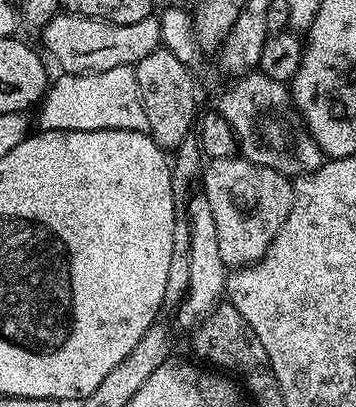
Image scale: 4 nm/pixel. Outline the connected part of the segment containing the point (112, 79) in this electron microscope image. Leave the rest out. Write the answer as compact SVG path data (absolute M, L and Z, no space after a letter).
M131 66L111 68L107 72L94 74L62 73L61 79L50 85L41 110L41 130L140 130L149 124L149 117L141 99L141 88L137 83L137 71Z

